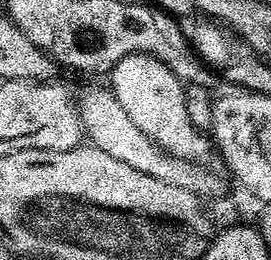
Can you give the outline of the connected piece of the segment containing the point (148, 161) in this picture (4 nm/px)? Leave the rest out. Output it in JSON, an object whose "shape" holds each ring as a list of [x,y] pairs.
{"shape":[[[110,87],[87,88],[81,92],[78,101],[79,115],[83,121],[83,131],[90,147],[105,150],[117,162],[126,162],[133,170],[141,170],[141,174],[149,174],[153,178],[161,178],[161,182],[169,182],[169,186],[181,186],[181,190],[189,190],[200,198],[219,198],[224,195],[223,180],[214,176],[202,163],[182,160],[169,154],[161,146],[157,146],[134,124],[133,118],[125,114],[125,106],[117,102],[115,93]]]}

